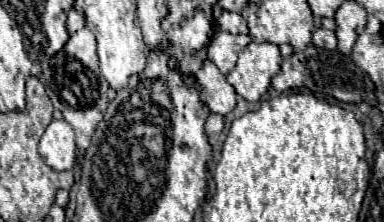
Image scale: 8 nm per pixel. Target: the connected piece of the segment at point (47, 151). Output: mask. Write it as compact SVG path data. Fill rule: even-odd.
M53 120L39 142L39 154L53 170L71 170L75 162L75 132L65 120Z

